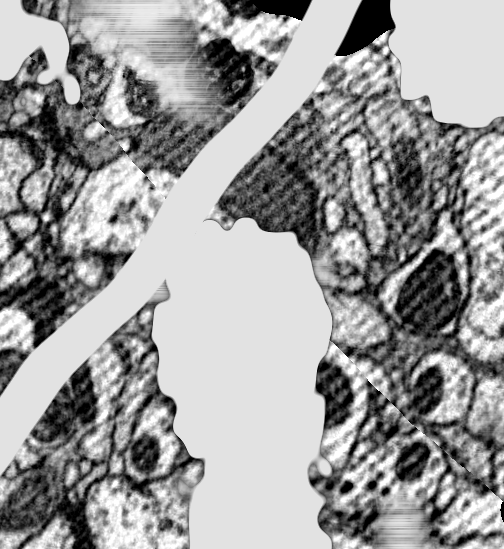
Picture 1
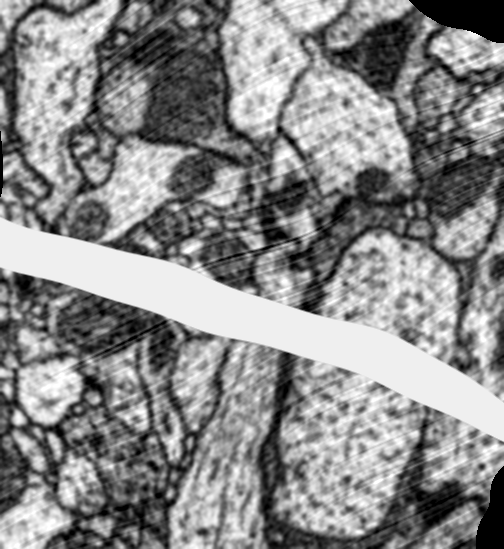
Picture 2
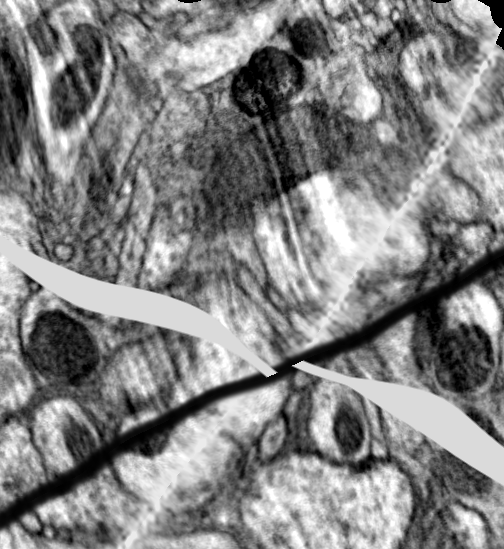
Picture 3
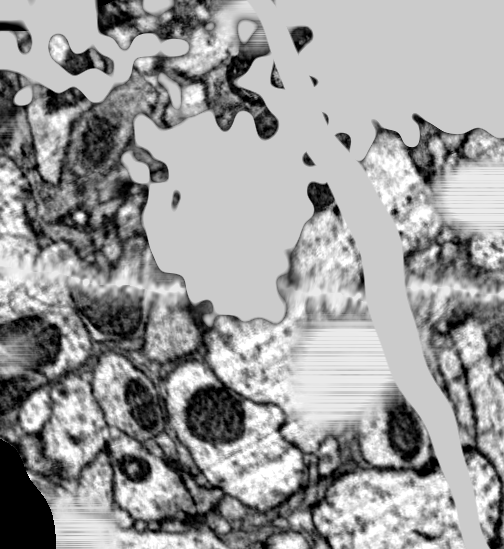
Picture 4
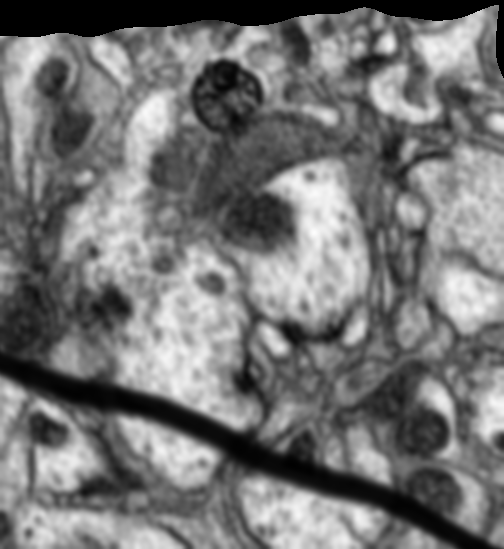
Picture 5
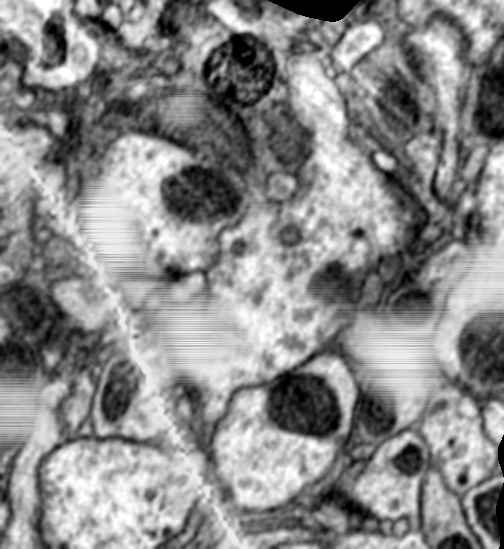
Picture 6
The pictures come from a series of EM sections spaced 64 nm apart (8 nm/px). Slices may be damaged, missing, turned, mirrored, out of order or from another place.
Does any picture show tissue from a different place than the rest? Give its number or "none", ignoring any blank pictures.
2

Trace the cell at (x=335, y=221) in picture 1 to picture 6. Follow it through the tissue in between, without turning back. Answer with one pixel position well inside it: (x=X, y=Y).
(x=280, y=187)

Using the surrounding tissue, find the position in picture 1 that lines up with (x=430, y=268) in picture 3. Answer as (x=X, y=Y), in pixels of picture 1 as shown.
(x=58, y=255)

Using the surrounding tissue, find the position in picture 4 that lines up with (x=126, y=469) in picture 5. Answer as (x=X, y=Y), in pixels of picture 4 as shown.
(x=201, y=498)

